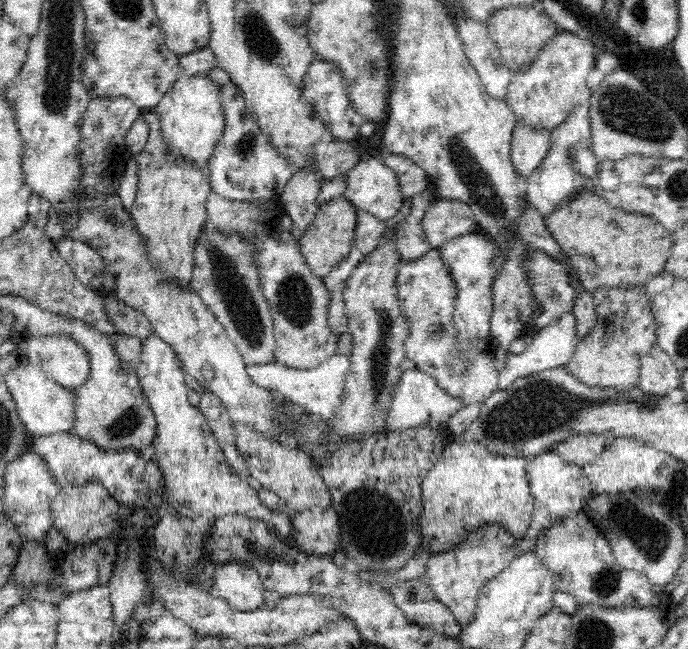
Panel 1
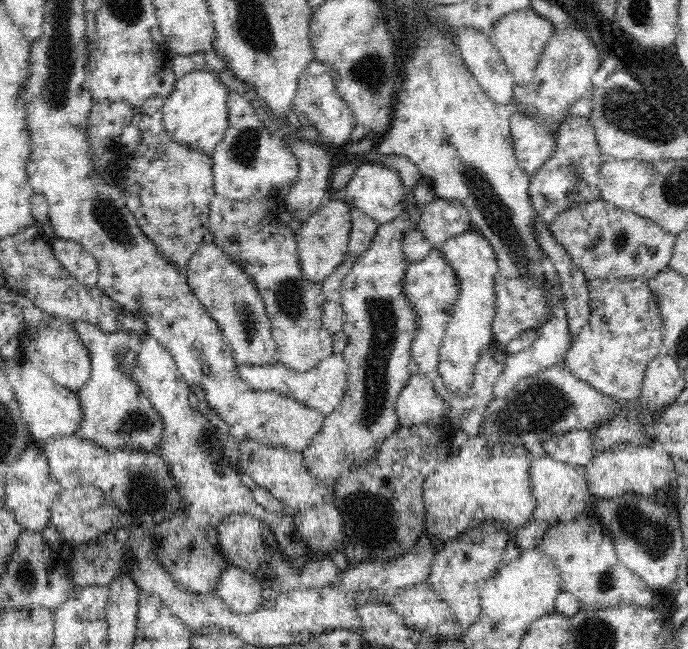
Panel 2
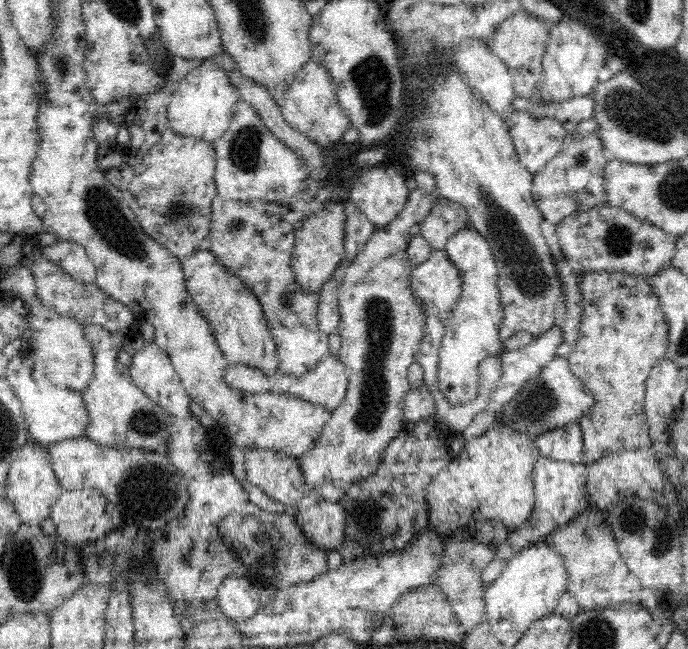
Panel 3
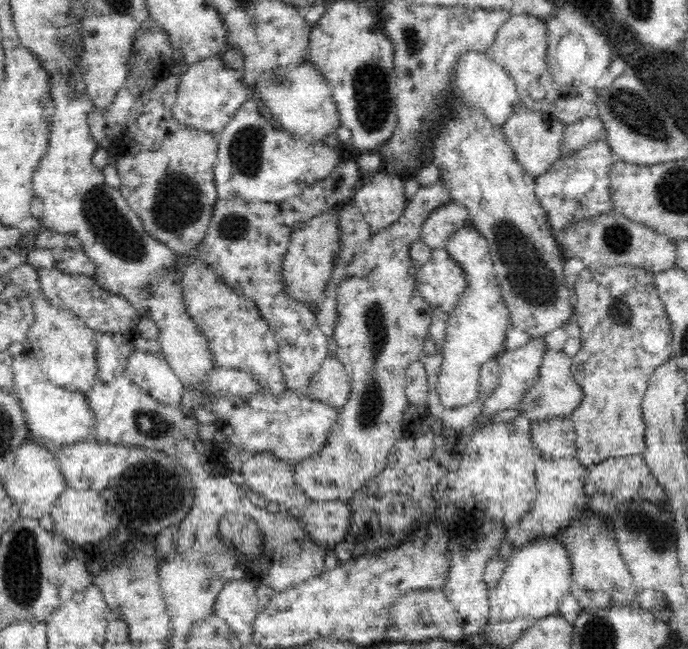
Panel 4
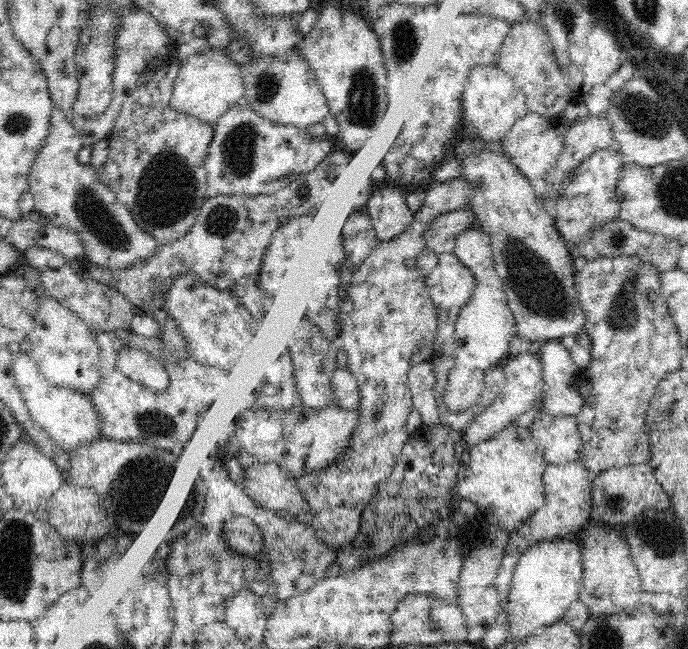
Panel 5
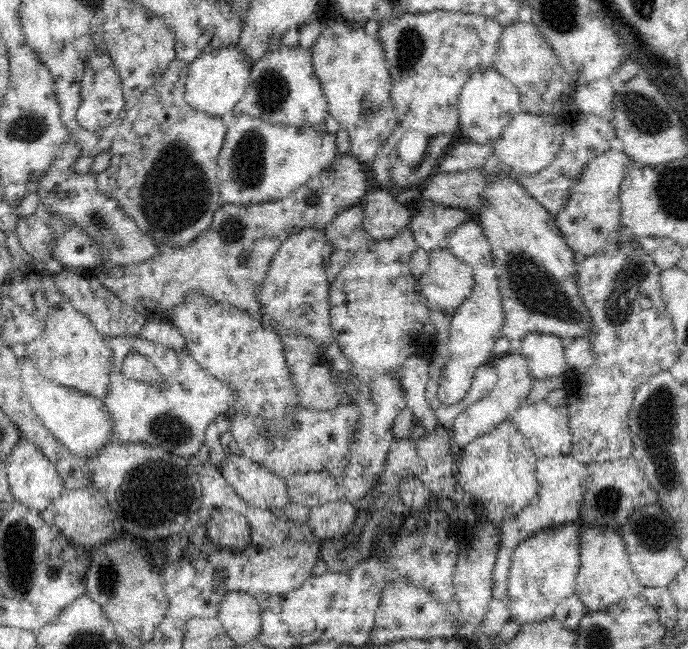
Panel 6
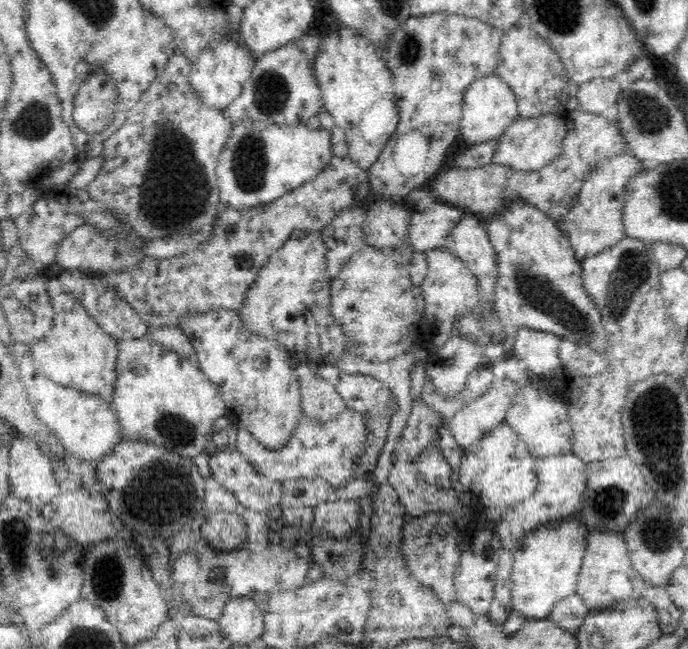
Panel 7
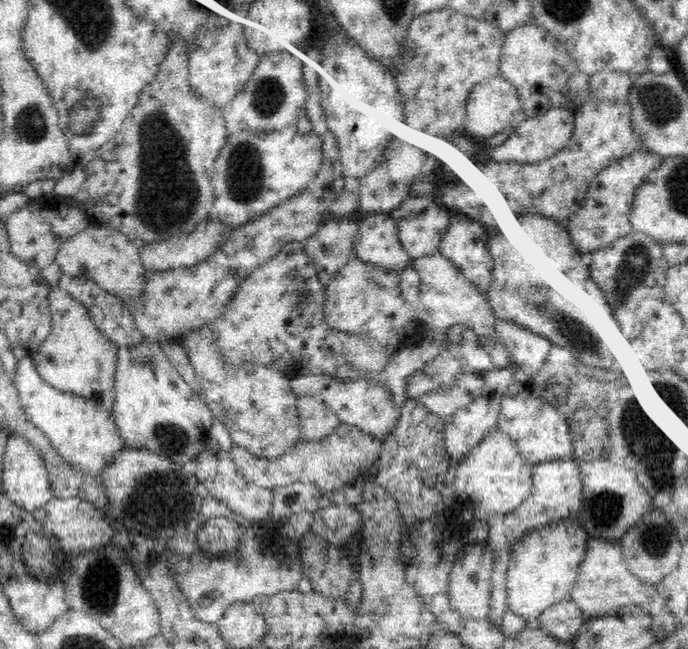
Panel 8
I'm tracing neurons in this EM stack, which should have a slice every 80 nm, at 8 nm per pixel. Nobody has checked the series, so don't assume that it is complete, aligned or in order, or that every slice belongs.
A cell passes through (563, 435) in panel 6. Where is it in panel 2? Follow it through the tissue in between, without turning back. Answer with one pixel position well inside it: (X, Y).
(574, 448)

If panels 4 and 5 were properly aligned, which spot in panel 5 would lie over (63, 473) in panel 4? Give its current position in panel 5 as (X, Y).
(59, 470)

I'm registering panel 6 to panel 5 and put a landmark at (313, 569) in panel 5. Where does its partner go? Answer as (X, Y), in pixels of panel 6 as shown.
(305, 564)

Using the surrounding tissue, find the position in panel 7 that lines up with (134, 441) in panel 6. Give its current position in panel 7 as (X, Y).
(134, 441)

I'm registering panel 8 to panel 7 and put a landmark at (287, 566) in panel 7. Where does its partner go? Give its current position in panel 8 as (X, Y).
(284, 569)

